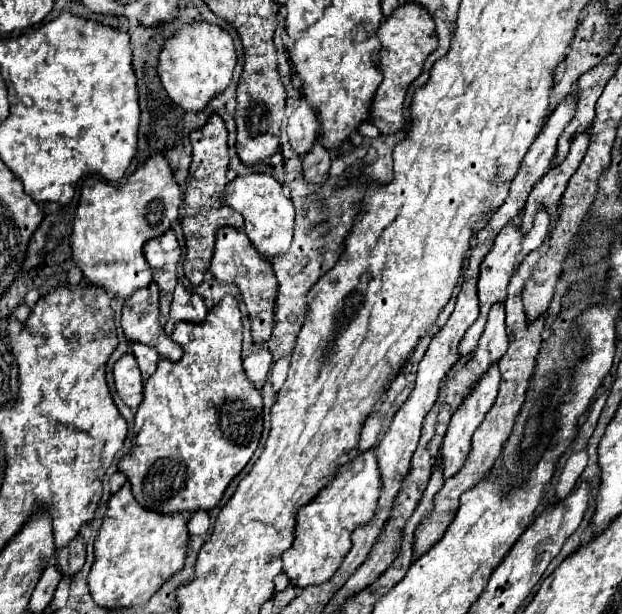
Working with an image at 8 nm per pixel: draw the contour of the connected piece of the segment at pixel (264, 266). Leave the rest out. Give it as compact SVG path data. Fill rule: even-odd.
M223 226L217 232L215 254L213 254L209 270L213 272L215 280L219 280L223 284L239 286L239 290L243 294L243 302L249 312L253 340L267 342L273 332L273 324L275 324L273 316L275 316L275 292L277 292L277 280L275 280L275 274L271 268L271 260L265 256L259 256L259 252L255 252L255 246L251 244L251 240L247 240L247 234L243 230Z

